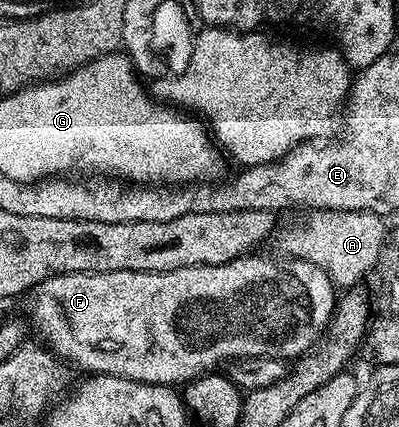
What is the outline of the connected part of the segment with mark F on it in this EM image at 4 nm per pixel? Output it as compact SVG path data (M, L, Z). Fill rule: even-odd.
M255 252L220 266L194 266L193 268L177 268L169 272L105 272L104 274L56 274L54 278L46 278L34 291L35 299L31 302L30 325L39 329L44 343L58 354L64 363L75 361L81 369L91 374L112 374L128 378L134 382L148 382L154 386L174 387L175 382L186 384L203 377L204 374L219 368L219 365L230 364L237 358L282 358L294 360L308 353L315 343L323 337L332 325L337 301L337 287L325 270L317 268L300 258L279 256L262 258L262 253Z

